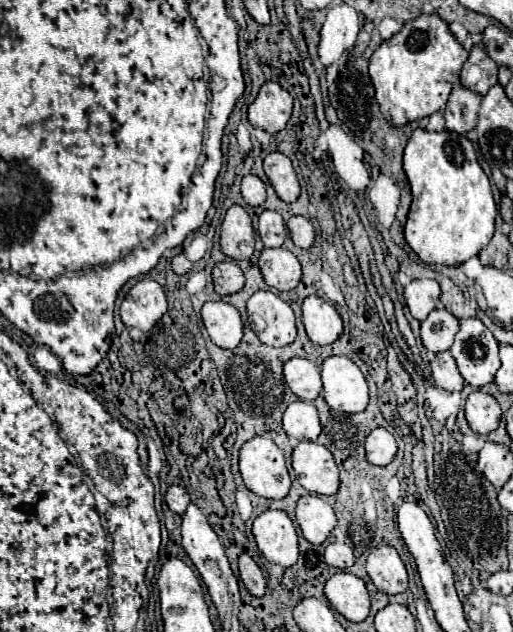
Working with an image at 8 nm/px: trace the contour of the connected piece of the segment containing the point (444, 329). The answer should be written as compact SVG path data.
M441 305L429 313L429 317L421 323L421 341L427 351L443 353L449 351L459 331L459 319L451 317Z

